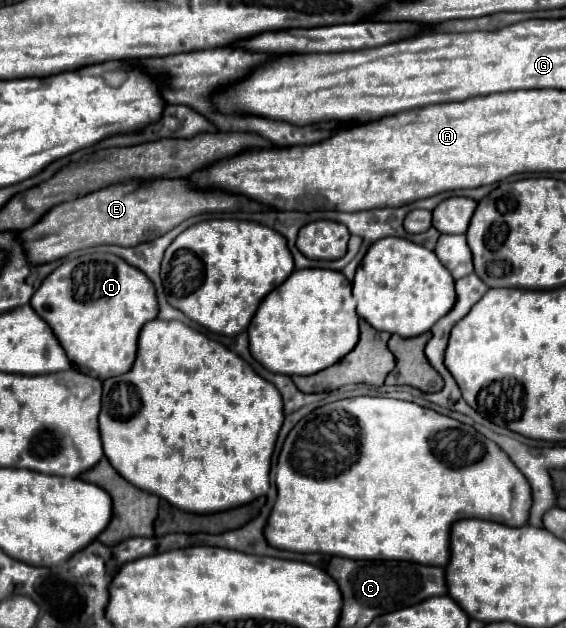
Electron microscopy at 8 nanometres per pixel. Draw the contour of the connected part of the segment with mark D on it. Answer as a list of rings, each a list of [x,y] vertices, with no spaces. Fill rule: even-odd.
[[[84,254],[80,258],[68,260],[60,264],[34,292],[30,306],[46,320],[62,344],[70,364],[74,370],[94,376],[98,380],[106,380],[112,376],[126,374],[136,360],[136,342],[142,326],[158,316],[158,302],[154,284],[138,272],[138,268],[126,264],[122,258],[114,254]]]

